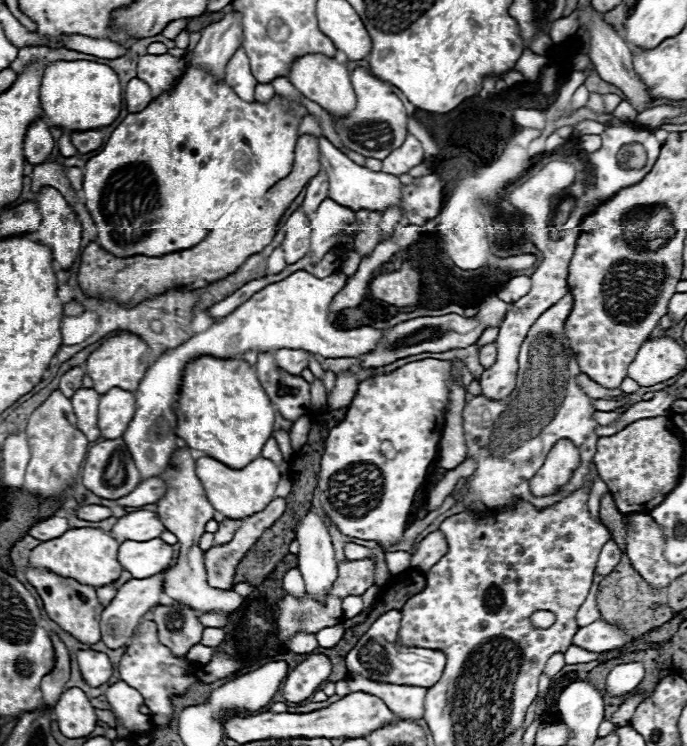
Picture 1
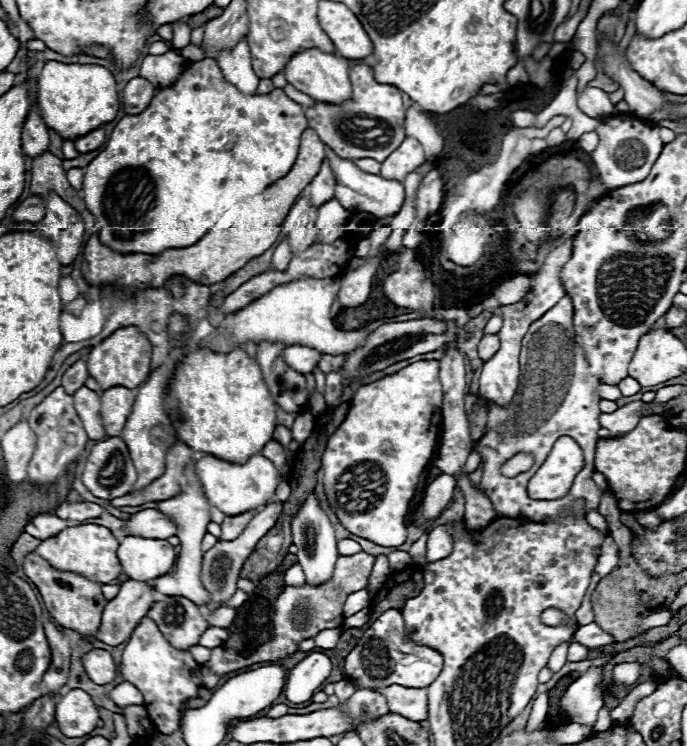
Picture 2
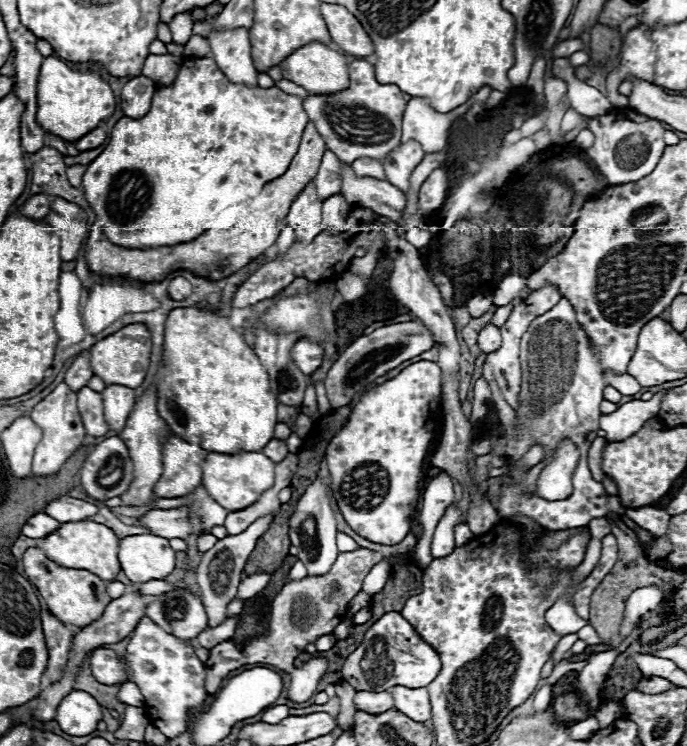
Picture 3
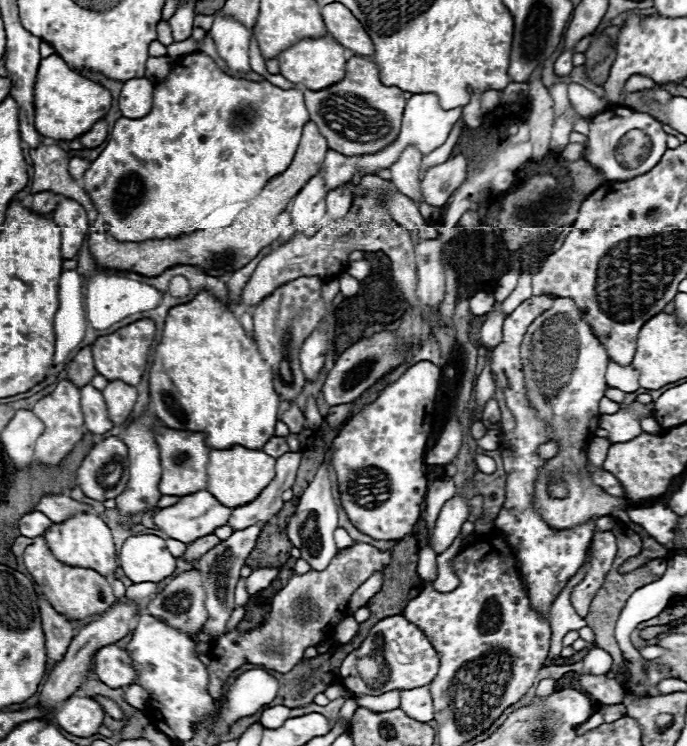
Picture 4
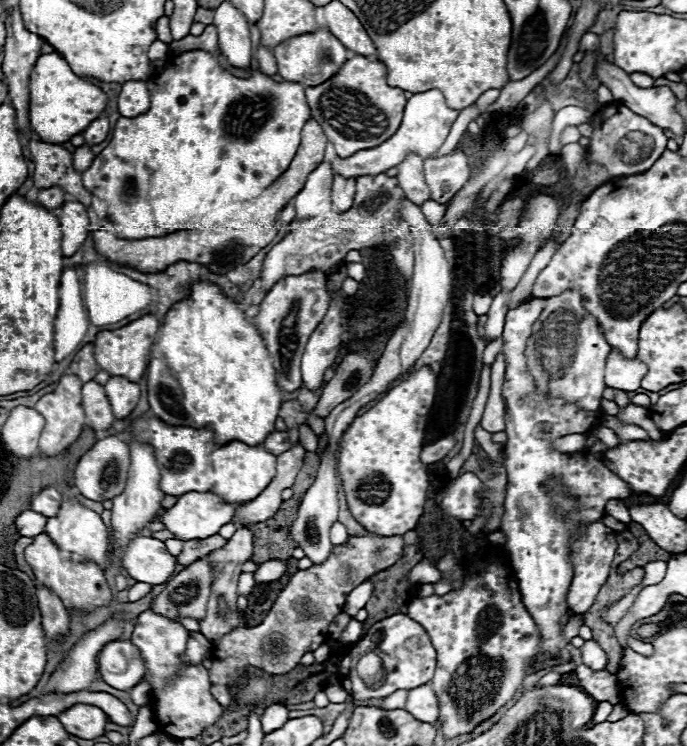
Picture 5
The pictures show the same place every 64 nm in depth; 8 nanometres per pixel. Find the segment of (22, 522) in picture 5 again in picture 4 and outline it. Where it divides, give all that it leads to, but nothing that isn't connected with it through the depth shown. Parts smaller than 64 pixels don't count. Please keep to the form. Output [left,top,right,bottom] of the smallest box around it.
[18,512,50,538]

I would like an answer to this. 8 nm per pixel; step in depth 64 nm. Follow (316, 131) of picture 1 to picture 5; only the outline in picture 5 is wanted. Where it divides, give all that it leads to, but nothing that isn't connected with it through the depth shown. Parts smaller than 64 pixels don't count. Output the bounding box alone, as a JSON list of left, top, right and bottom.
[306,56,408,158]

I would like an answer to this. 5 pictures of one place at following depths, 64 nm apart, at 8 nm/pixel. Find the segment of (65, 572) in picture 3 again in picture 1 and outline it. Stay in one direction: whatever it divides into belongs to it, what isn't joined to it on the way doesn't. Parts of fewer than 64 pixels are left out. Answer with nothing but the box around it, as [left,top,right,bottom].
[26,568,102,644]

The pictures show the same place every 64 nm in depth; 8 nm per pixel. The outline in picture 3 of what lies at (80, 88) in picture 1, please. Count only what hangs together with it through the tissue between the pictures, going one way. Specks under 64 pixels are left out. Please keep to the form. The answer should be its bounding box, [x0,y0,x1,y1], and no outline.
[36,56,116,142]

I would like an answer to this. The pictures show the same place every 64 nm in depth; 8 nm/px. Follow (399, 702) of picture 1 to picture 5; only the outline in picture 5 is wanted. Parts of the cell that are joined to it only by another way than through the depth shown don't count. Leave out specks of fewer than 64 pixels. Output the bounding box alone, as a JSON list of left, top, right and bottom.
[404,682,438,724]

